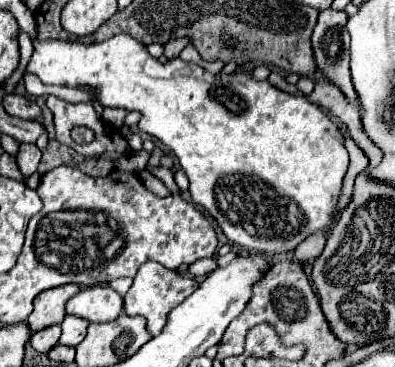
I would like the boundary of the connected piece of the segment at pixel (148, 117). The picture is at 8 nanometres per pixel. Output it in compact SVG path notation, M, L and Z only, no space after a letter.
M115 35L103 43L89 45L59 39L39 41L35 37L33 47L35 51L25 73L37 75L47 85L73 89L89 87L91 97L101 107L139 111L139 131L157 137L173 151L189 177L193 203L211 213L231 243L265 255L279 255L293 251L303 239L333 221L349 155L337 125L305 95L289 95L269 81L255 81L245 73L211 75L203 67L183 59L159 63L149 55L147 47L131 35Z

